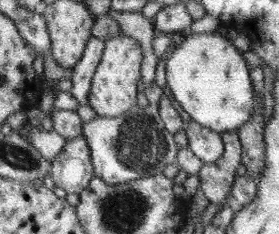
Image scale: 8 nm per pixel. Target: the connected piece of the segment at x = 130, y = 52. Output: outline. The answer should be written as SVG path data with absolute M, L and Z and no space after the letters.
M120 34L105 41L101 61L91 80L88 93L90 106L98 117L117 117L137 104L138 82L141 78L143 50L135 38Z

